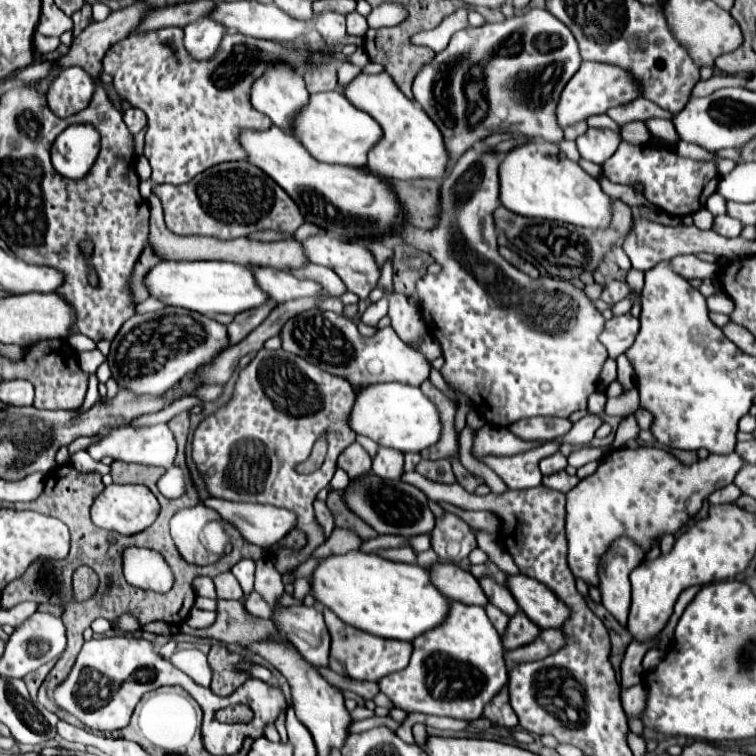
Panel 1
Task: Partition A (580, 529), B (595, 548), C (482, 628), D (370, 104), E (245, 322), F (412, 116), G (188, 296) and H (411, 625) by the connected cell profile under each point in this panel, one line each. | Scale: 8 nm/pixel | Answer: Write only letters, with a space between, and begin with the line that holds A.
A B
C
D F
E
G
H

